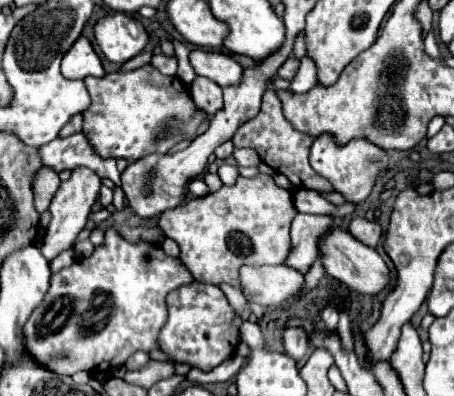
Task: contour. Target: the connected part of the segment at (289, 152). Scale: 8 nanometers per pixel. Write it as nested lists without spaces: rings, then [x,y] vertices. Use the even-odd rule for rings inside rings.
[[[265,92],[263,94],[263,104],[259,114],[245,122],[235,136],[231,138],[235,148],[253,148],[257,150],[257,154],[261,156],[261,160],[265,164],[269,164],[275,172],[285,174],[295,186],[303,186],[303,188],[313,188],[317,192],[333,192],[333,186],[321,178],[311,166],[309,166],[309,138],[307,134],[295,132],[291,128],[291,124],[287,120],[283,120],[283,112],[281,112],[281,102],[277,98],[275,92]]]

